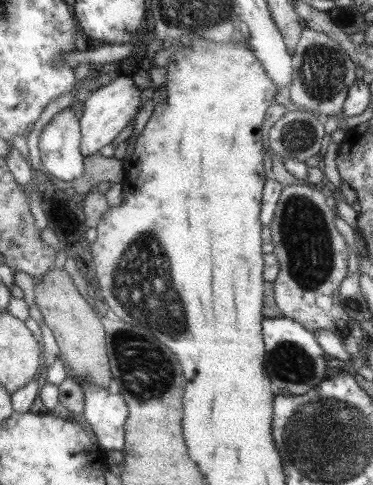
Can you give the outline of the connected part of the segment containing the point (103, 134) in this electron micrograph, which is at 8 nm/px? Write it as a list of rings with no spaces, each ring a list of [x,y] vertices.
[[[120,72],[108,84],[94,89],[83,103],[84,109],[79,119],[82,140],[80,152],[82,152],[82,156],[87,157],[96,154],[102,146],[112,144],[112,140],[118,136],[118,132],[122,132],[130,124],[130,120],[137,116],[136,110],[140,106],[142,90],[138,92],[138,86],[134,86],[135,82],[132,80],[132,76],[124,78],[124,75],[128,74]]]

